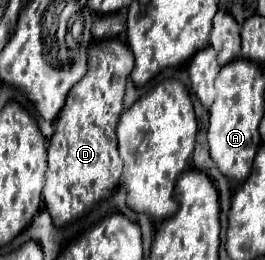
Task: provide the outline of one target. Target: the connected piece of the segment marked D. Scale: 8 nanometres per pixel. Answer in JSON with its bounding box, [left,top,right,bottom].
[44,39,134,225]

